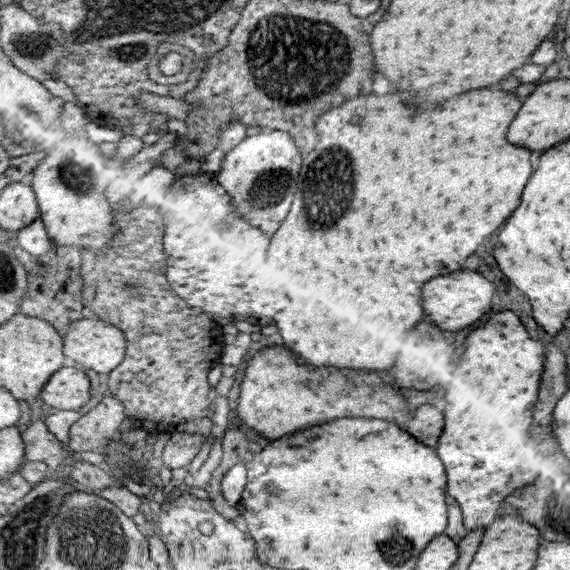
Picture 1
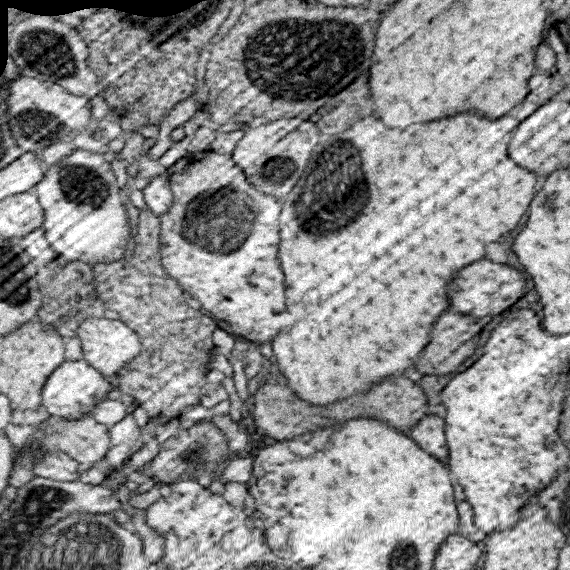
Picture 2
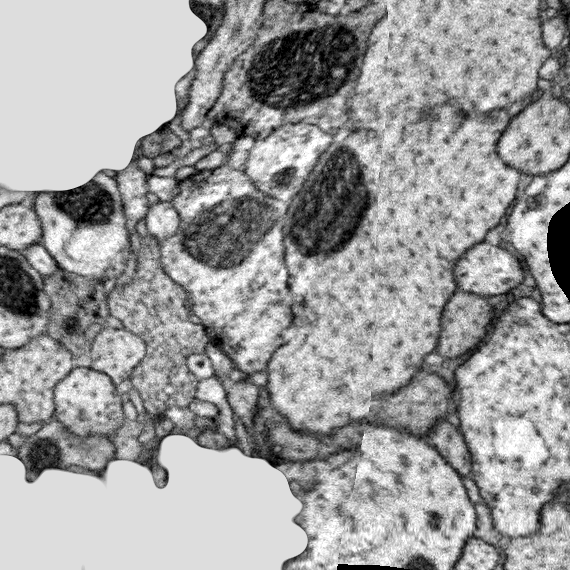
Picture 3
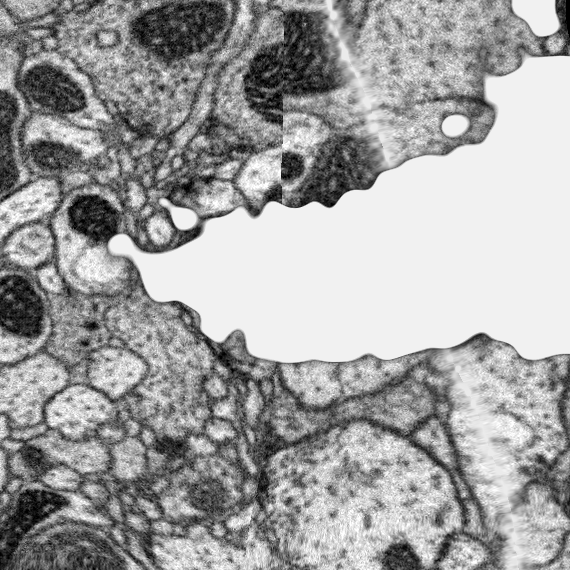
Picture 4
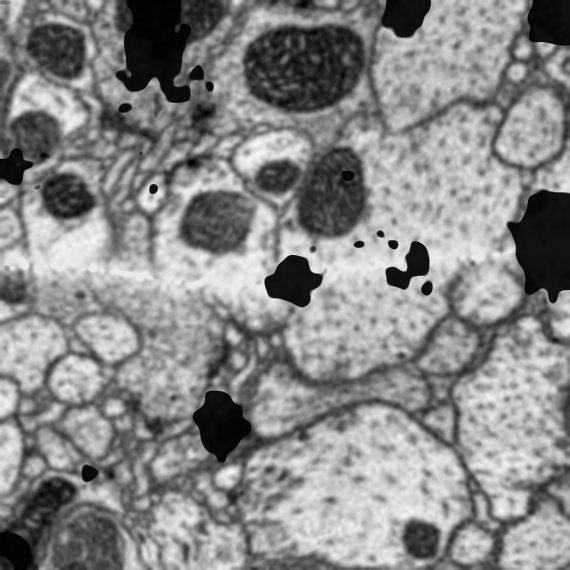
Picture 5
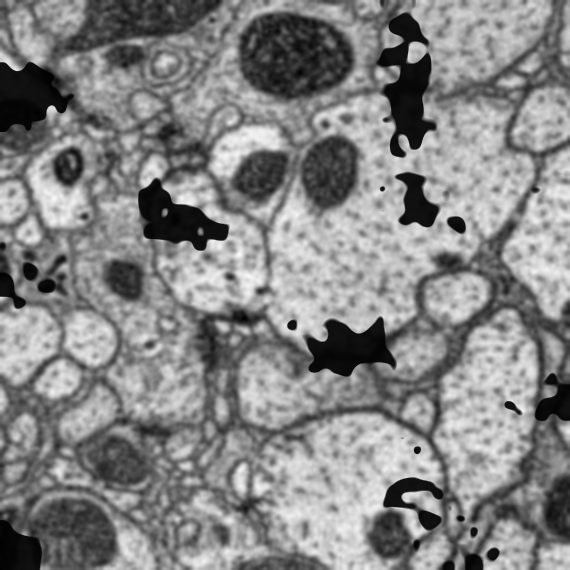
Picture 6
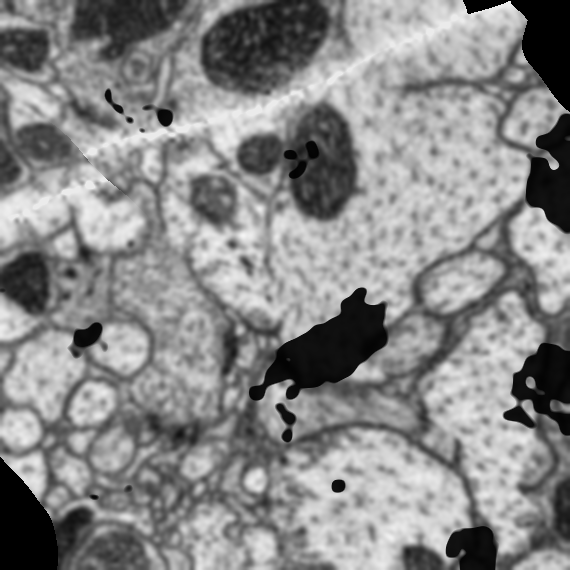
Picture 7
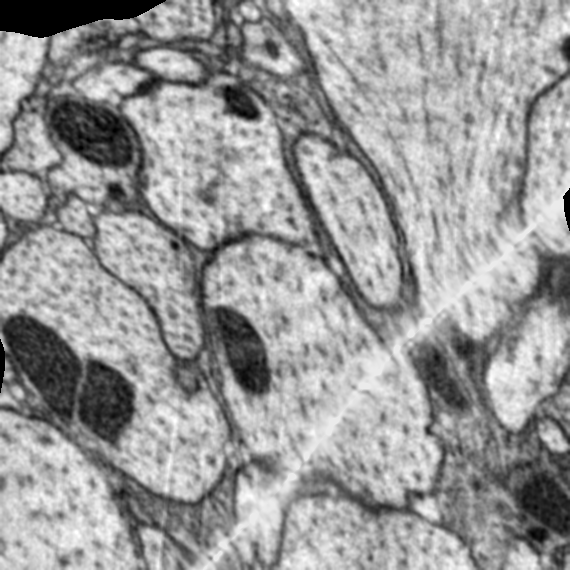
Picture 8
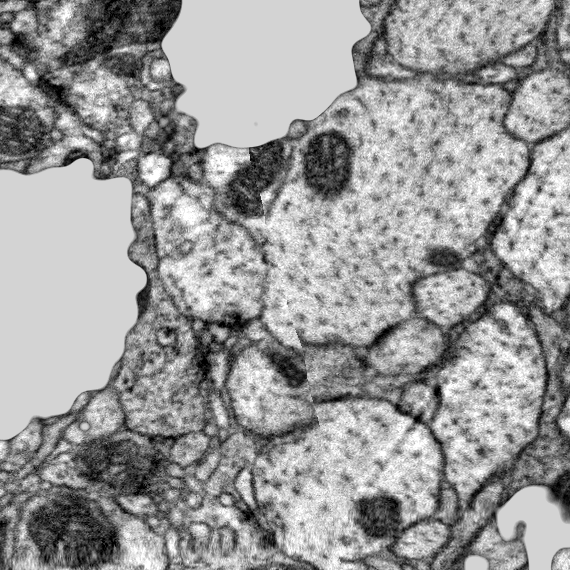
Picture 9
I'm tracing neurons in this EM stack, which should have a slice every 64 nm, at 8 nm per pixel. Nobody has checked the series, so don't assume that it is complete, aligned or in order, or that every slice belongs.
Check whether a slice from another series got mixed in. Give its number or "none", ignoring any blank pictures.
8

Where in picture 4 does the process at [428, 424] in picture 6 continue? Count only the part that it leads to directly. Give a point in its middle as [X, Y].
[433, 437]

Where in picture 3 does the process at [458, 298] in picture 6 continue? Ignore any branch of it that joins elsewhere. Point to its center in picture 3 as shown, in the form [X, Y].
[492, 270]

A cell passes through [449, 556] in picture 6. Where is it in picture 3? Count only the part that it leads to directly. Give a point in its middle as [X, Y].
[480, 558]

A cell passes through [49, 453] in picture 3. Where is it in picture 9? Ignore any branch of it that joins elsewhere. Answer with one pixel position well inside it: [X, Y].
[103, 417]

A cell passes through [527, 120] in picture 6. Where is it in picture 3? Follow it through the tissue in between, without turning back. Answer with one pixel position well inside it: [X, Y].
[542, 139]

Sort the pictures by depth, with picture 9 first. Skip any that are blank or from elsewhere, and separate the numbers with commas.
9, 6, 1, 7, 5, 2, 4, 3

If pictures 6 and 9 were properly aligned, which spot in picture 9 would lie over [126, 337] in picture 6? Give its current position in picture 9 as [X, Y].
[130, 354]

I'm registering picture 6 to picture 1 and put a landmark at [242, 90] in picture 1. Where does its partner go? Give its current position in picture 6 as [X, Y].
[236, 88]

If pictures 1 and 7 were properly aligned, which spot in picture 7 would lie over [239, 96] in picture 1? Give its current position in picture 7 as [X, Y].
[200, 93]

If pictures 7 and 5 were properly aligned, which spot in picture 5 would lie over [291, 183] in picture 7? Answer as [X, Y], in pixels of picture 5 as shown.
[301, 204]

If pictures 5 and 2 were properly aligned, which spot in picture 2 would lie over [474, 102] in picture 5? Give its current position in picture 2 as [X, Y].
[487, 107]

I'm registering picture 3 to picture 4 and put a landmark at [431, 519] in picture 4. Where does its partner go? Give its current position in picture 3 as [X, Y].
[445, 522]

